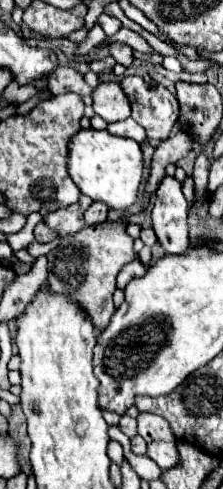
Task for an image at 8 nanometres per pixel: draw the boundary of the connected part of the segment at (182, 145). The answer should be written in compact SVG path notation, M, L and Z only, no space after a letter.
M184 129L176 131L172 137L160 141L160 145L154 151L152 157L152 169L150 169L150 181L146 185L146 193L152 195L156 191L156 185L160 183L160 179L164 177L164 167L168 163L176 163L178 159L186 157L196 141L192 141L190 133L184 133Z

